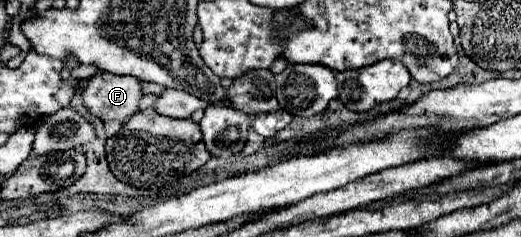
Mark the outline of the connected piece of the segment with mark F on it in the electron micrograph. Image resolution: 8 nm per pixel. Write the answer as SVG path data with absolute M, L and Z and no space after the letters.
M110 72L96 74L82 90L84 104L104 122L126 122L138 112L138 102L144 96L142 84L144 82L134 80L134 76L114 76Z

